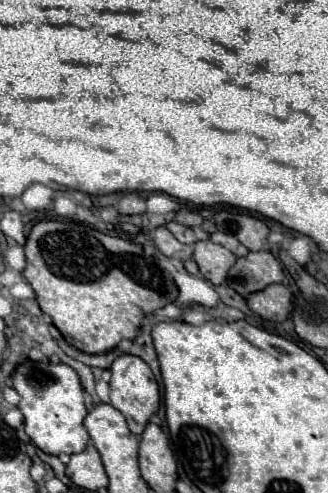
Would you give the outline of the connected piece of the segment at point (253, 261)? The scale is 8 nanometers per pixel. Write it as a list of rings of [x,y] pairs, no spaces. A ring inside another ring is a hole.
[[[269,251],[249,253],[247,257],[237,259],[227,277],[227,285],[233,287],[241,297],[247,297],[255,291],[263,291],[265,287],[281,281],[281,263]]]

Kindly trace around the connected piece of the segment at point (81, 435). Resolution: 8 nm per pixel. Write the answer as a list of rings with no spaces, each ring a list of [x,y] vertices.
[[[23,361],[15,367],[13,389],[21,395],[19,409],[25,417],[25,433],[31,441],[45,453],[79,453],[85,449],[89,441],[89,433],[83,427],[83,419],[87,415],[83,401],[83,387],[79,383],[79,375],[67,367],[65,363],[41,363],[41,361]]]

